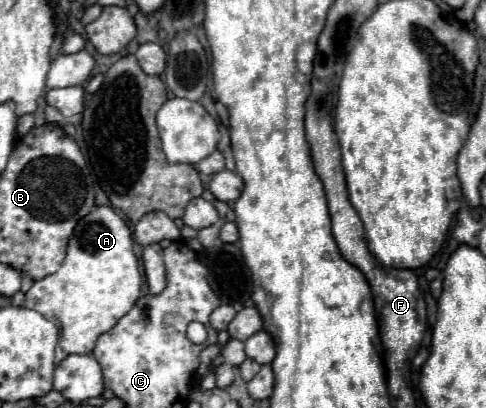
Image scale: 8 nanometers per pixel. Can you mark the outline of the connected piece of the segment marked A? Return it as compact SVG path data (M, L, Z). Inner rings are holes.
M96 206L74 228L58 272L40 278L26 292L26 308L38 310L60 328L56 366L70 354L90 354L98 336L110 332L140 296L142 276L132 250L132 232L110 208Z

